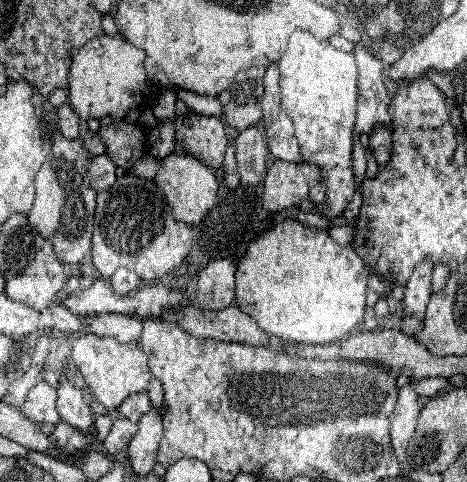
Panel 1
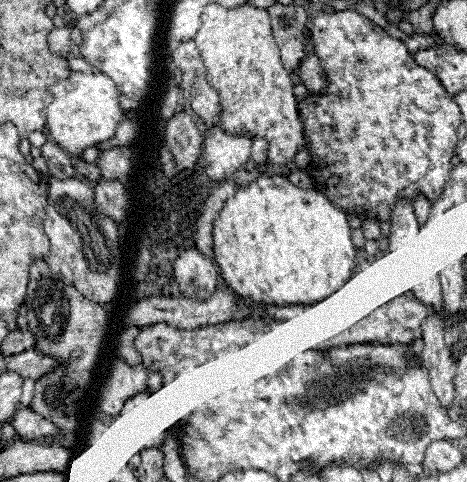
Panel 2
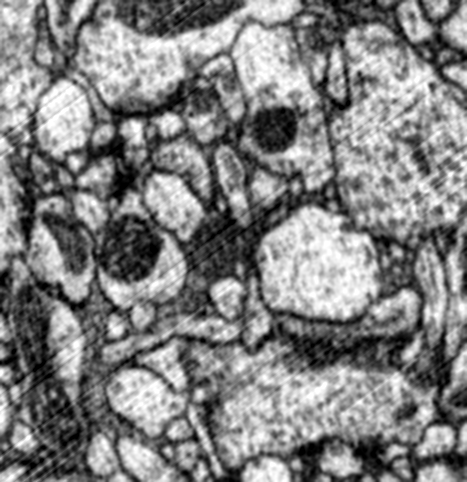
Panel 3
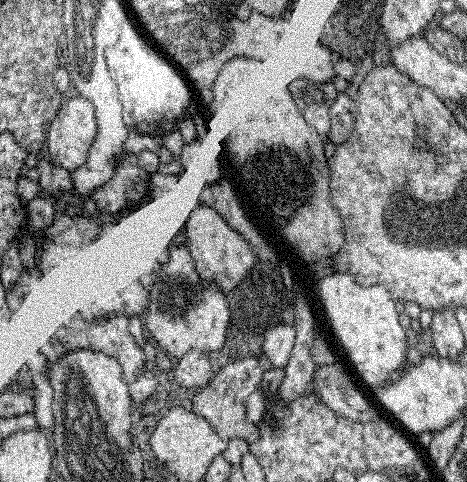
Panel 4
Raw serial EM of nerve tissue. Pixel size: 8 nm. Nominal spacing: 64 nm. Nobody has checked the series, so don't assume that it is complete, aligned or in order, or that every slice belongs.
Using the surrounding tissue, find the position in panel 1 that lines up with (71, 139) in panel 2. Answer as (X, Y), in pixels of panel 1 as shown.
(86, 104)

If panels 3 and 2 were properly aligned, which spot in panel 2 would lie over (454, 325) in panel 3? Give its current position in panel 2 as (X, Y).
(450, 338)

